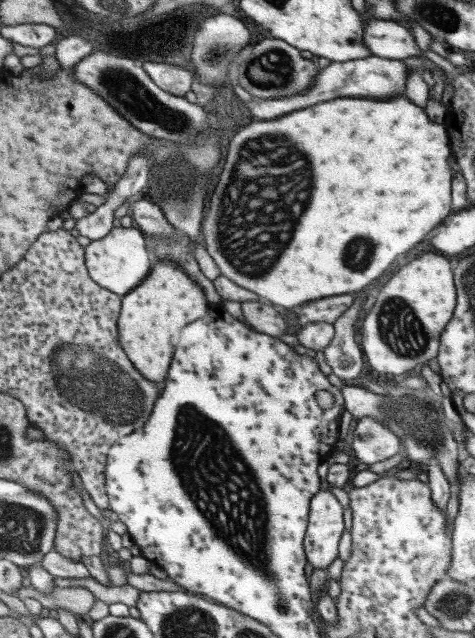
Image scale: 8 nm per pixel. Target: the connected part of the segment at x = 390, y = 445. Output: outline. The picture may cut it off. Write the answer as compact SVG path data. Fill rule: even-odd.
M369 416L357 420L350 438L353 456L366 465L387 460L403 448L401 440L385 426L385 423Z

